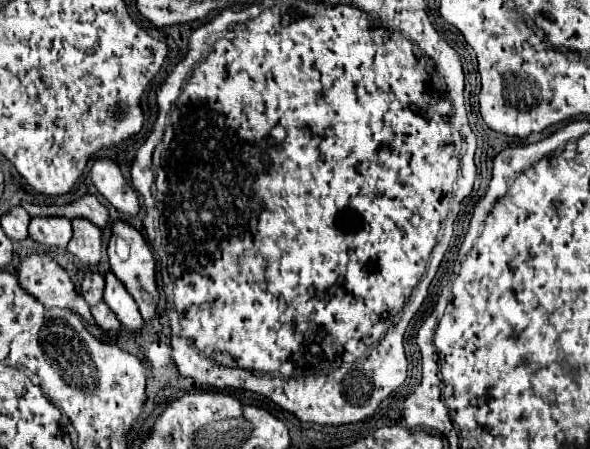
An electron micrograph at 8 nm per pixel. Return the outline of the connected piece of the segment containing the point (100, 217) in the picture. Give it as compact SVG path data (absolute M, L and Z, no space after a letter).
M85 194L79 200L69 202L65 206L55 206L53 204L53 208L55 208L55 212L59 212L61 216L67 216L69 220L81 216L81 218L91 220L99 228L105 228L107 222L109 222L109 212L105 210L105 206L93 194Z

